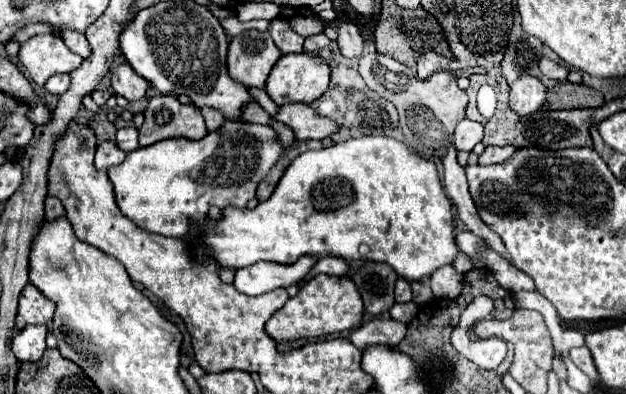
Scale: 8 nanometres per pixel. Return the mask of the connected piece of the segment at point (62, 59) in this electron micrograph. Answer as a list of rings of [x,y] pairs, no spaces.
[[[40,34],[28,38],[20,46],[18,58],[38,86],[44,86],[54,74],[76,70],[84,62],[82,56],[76,56],[66,48],[58,34]]]

